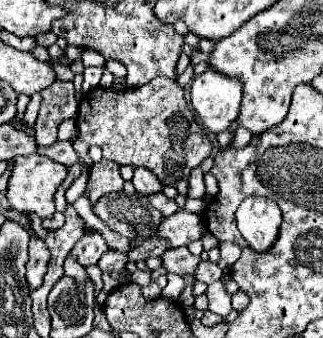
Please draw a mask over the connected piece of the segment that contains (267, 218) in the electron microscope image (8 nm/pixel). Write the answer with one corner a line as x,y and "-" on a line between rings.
245,198
235,212
243,238
257,252
265,252
275,242
281,224
279,204
271,198

